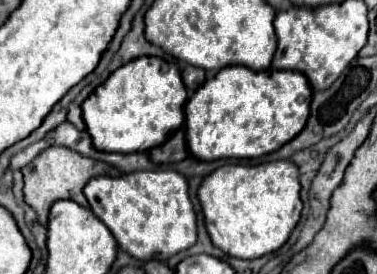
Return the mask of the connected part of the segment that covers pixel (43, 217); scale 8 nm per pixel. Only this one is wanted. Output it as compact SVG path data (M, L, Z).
M47 148L43 150L29 166L23 168L23 176L25 176L25 202L37 212L39 222L43 226L47 226L47 216L49 216L49 208L55 200L61 198L69 198L75 200L81 206L87 206L87 200L83 196L83 186L93 178L93 176L119 176L121 172L105 162L97 162L91 160L87 156L81 156L75 150L69 148Z

